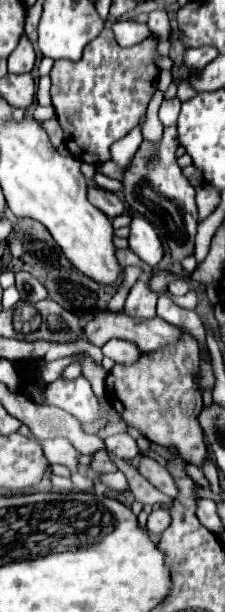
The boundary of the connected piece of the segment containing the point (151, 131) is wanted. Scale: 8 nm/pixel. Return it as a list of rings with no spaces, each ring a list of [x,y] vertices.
[[[157,91],[157,93],[153,95],[151,103],[149,103],[149,109],[147,109],[146,112],[146,120],[142,127],[143,138],[151,141],[151,143],[155,143],[155,141],[159,143],[159,139],[161,139],[161,135],[163,135],[163,125],[161,125],[159,117],[157,117],[157,111],[159,111],[161,101],[163,101],[163,93]]]

